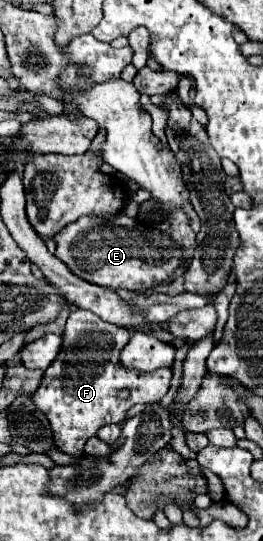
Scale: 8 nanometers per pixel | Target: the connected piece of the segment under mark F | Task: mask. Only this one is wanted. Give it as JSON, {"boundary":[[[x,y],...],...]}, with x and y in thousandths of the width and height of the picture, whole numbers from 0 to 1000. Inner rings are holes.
{"boundary":[[[293,569],[270,577],[247,614],[232,654],[163,688],[148,721],[125,728],[133,750],[179,769],[209,824],[262,839],[308,843],[331,810],[361,806],[399,784],[468,784],[483,758],[536,743],[612,743],[650,706],[650,680],[605,680],[582,688],[483,682],[452,669],[452,651],[490,632],[490,610],[384,591],[338,573]],[[452,721],[490,721],[490,736],[445,736]]]}

